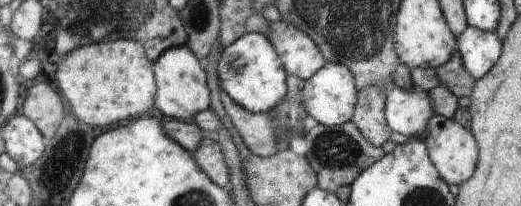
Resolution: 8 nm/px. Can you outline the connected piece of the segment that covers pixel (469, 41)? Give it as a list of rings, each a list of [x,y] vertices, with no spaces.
[[[469,26],[456,39],[456,53],[462,59],[462,67],[474,81],[492,71],[502,53],[503,40],[496,30],[486,32]]]

